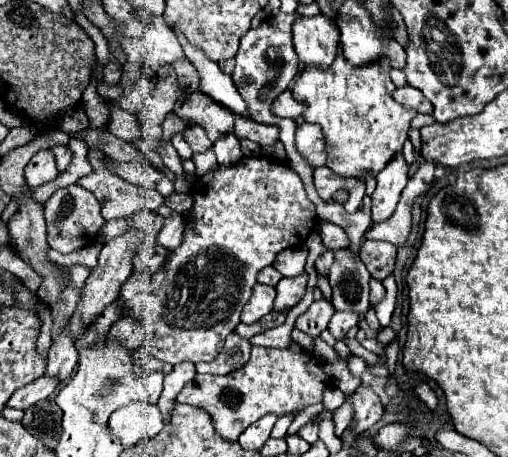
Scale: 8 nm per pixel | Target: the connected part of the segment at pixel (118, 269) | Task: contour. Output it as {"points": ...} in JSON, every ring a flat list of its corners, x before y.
{"points":[[135,211,133,215,127,217,129,229,127,229,123,235,119,235,119,237,115,237,115,239,111,239,111,241,107,241,107,243,103,245,103,249,101,249,101,253,99,253,99,263,97,263,97,267,91,271,91,275,89,275,89,279,87,279,83,291,81,291,81,299,79,299,79,305,77,305,77,309,75,309,75,315,71,317,71,319,73,319,73,327,71,327,69,331,73,333,75,339,77,339,77,335,81,333,81,327,83,327,85,323,91,323,91,321,93,321,93,315,97,315,97,311,103,311,105,305,113,303,113,301,119,297,121,285,123,285,123,283,127,281,127,277,131,275,133,257,143,253,143,251,139,251,141,245,147,245,147,255,155,255,157,237,159,237,159,233,161,233,161,229,163,229,163,223,165,223,165,217,161,217,161,215,153,215,151,211]]}

